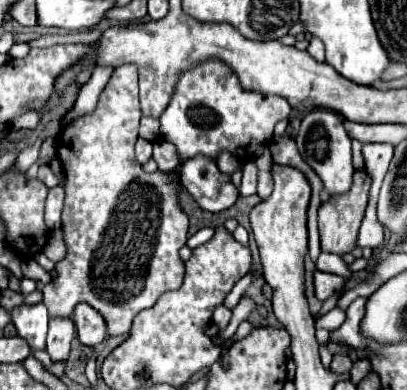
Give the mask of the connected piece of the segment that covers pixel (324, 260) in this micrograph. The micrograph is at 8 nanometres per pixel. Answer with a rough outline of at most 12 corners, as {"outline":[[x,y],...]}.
{"outline":[[320,253],[316,267],[320,271],[336,273],[346,279],[352,277],[338,255]]}

